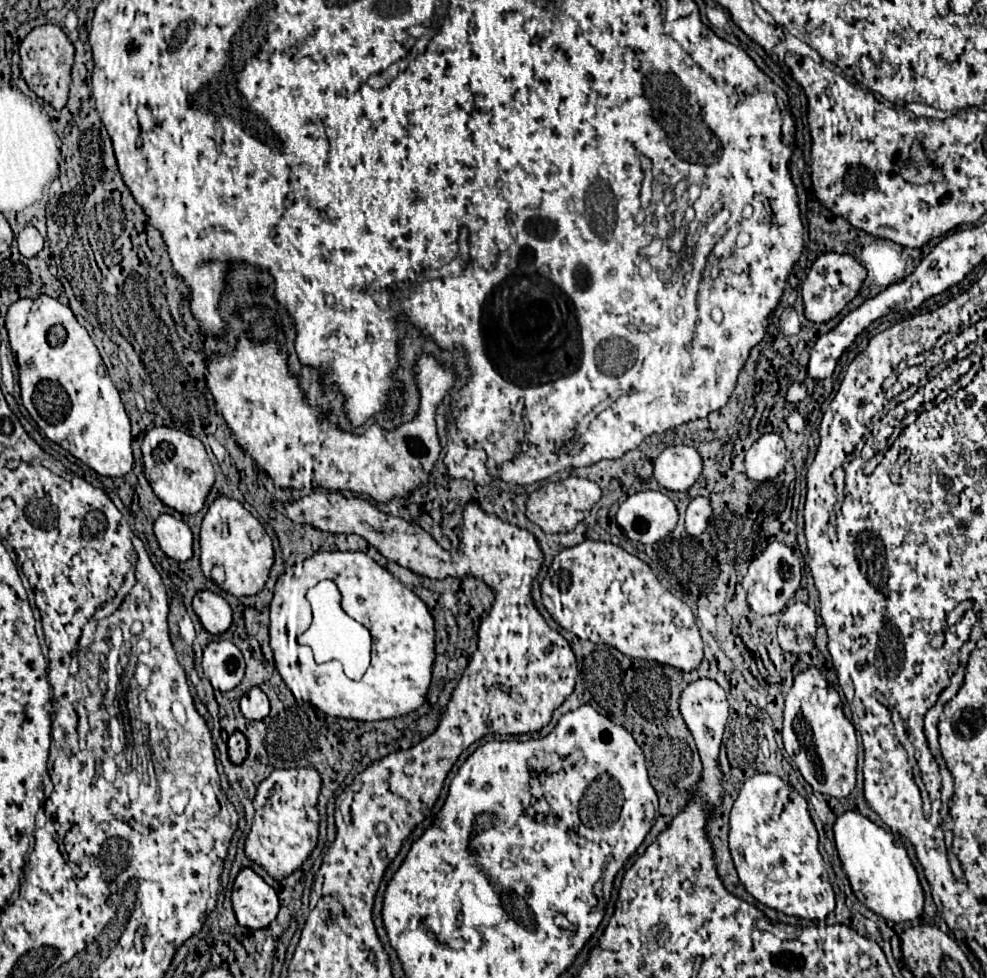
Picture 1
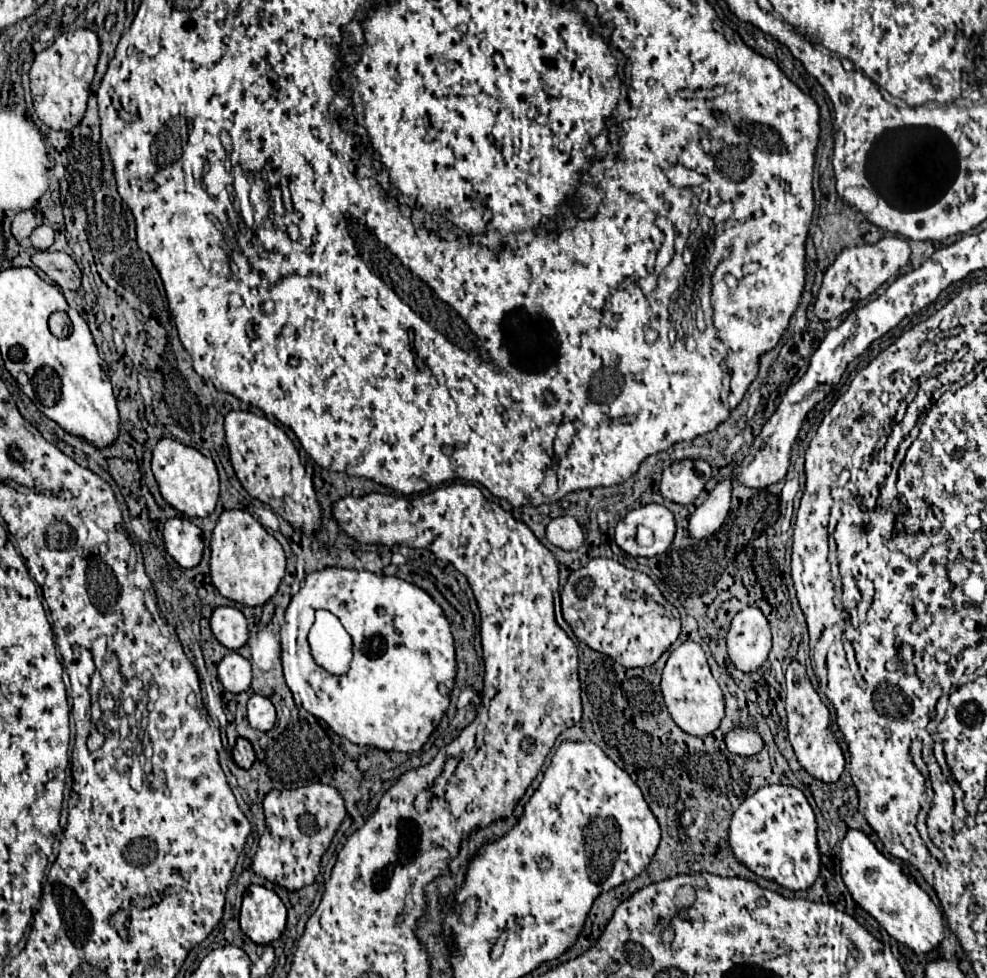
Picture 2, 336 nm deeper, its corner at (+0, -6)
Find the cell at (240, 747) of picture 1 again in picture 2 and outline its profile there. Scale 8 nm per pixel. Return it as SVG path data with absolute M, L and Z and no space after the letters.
M237 738L237 744L233 748L233 760L237 766L241 768L249 768L255 760L255 752L251 748L251 744L245 738Z

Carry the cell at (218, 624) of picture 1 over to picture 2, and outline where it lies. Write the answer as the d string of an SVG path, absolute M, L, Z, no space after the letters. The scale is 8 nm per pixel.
M219 606L211 614L211 630L215 638L229 650L237 650L247 642L247 620L233 606Z

